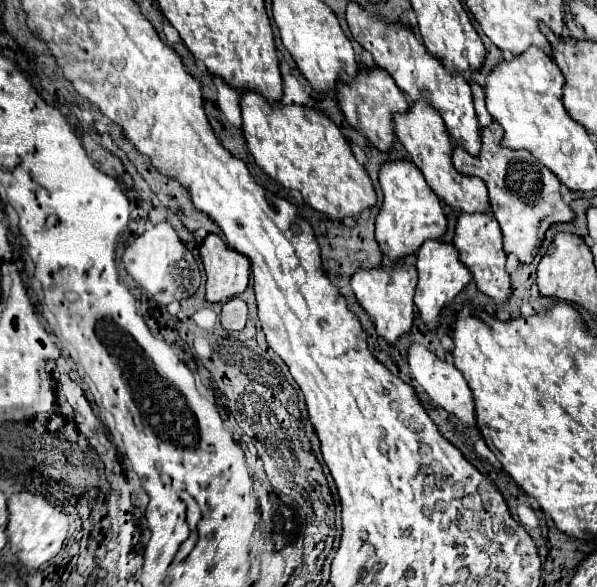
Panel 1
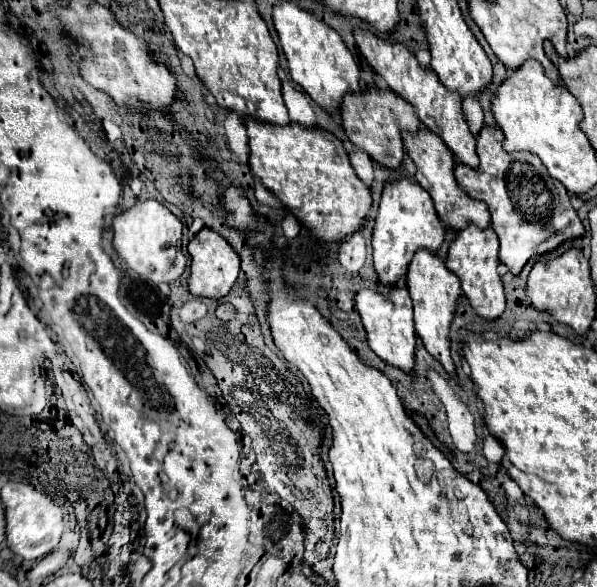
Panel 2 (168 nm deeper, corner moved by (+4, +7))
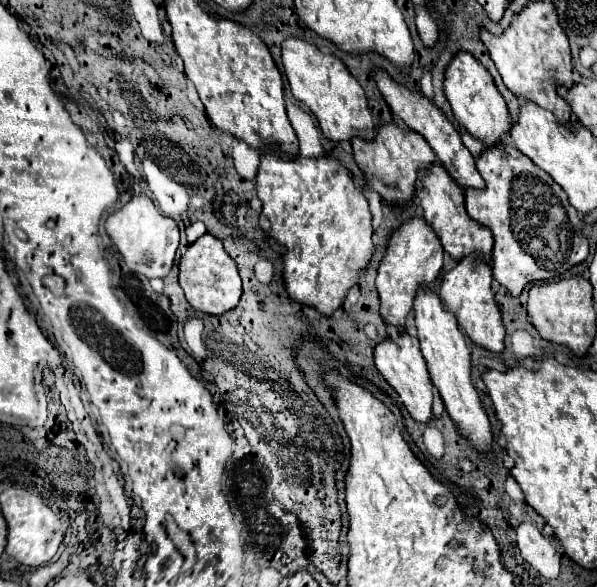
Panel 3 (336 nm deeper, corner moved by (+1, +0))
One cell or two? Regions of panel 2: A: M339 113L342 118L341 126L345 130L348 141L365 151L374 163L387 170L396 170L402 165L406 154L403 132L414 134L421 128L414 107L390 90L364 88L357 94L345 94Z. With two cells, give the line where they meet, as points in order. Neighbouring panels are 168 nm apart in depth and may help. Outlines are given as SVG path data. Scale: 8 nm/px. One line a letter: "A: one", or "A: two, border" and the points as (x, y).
A: one

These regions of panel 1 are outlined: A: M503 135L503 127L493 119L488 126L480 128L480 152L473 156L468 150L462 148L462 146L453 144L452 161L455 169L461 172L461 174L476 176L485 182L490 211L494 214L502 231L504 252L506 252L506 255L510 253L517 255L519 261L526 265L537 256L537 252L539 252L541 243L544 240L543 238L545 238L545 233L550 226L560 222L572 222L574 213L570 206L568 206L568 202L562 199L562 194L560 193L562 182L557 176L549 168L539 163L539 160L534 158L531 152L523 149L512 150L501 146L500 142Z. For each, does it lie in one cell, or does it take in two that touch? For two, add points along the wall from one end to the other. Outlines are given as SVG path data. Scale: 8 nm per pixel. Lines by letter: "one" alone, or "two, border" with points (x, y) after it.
A: one

